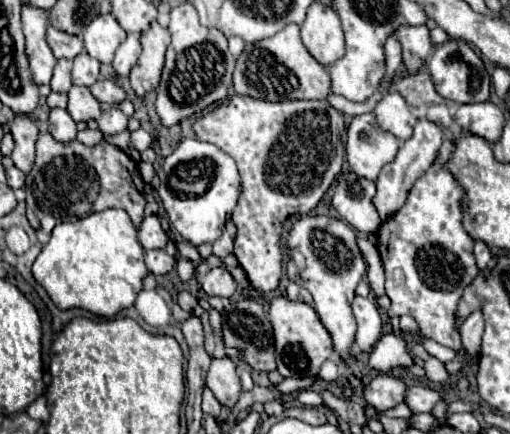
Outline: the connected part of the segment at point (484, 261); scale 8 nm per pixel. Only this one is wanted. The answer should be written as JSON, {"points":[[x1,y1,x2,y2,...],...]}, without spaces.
{"points":[[476,240,476,244,474,244,474,256,480,270,486,270,486,268,493,264,494,256,492,256,490,248,482,240]]}

